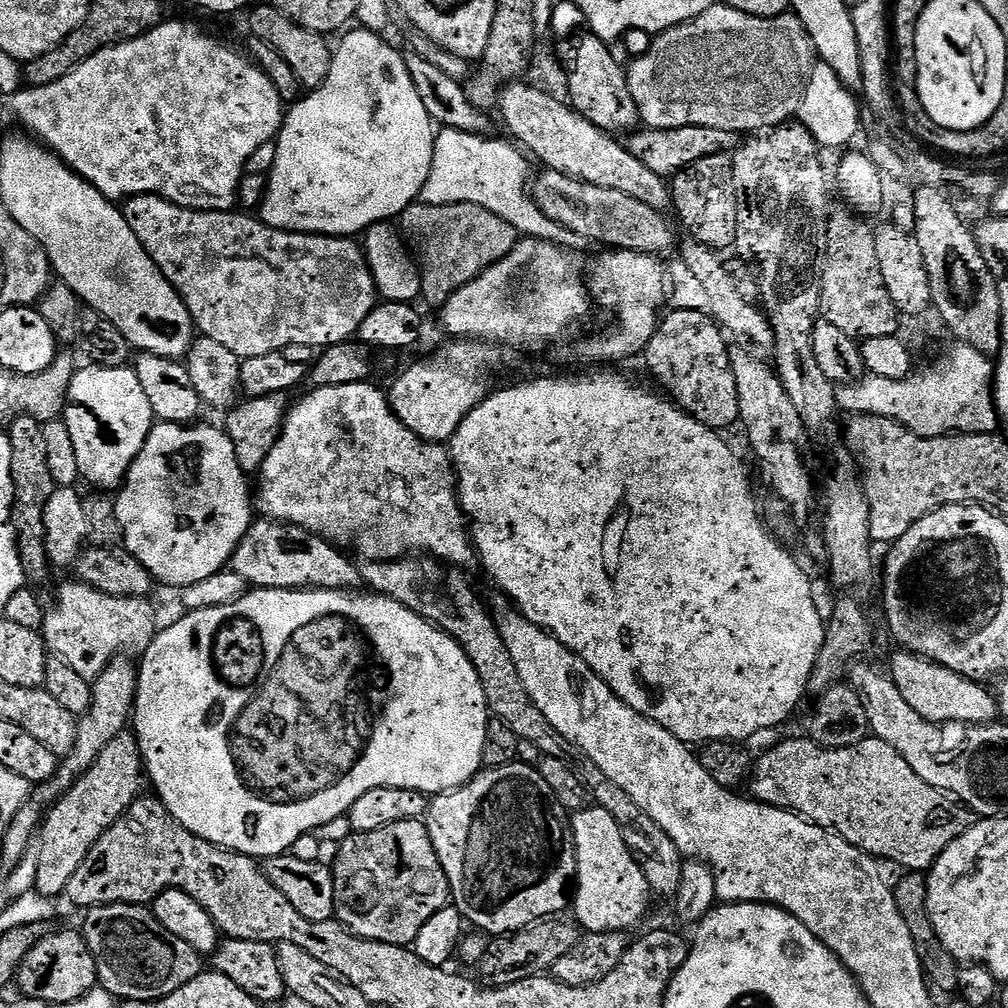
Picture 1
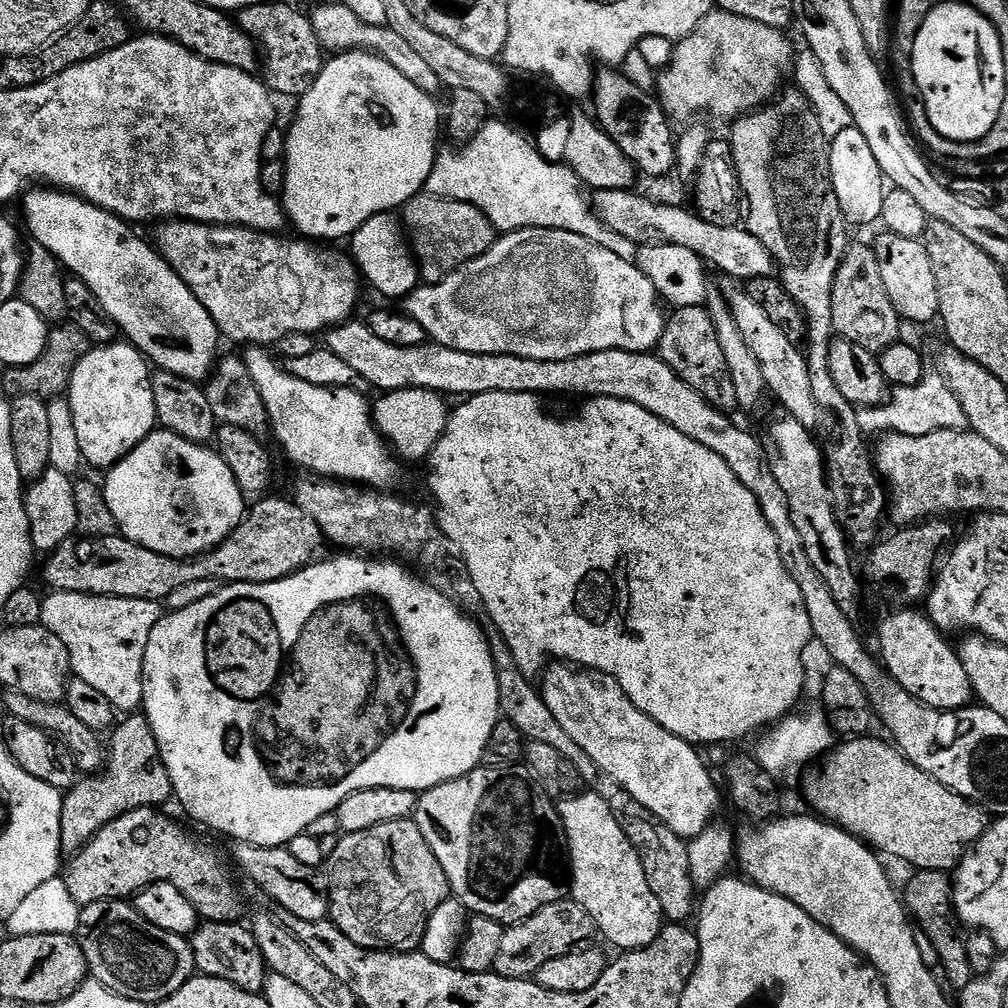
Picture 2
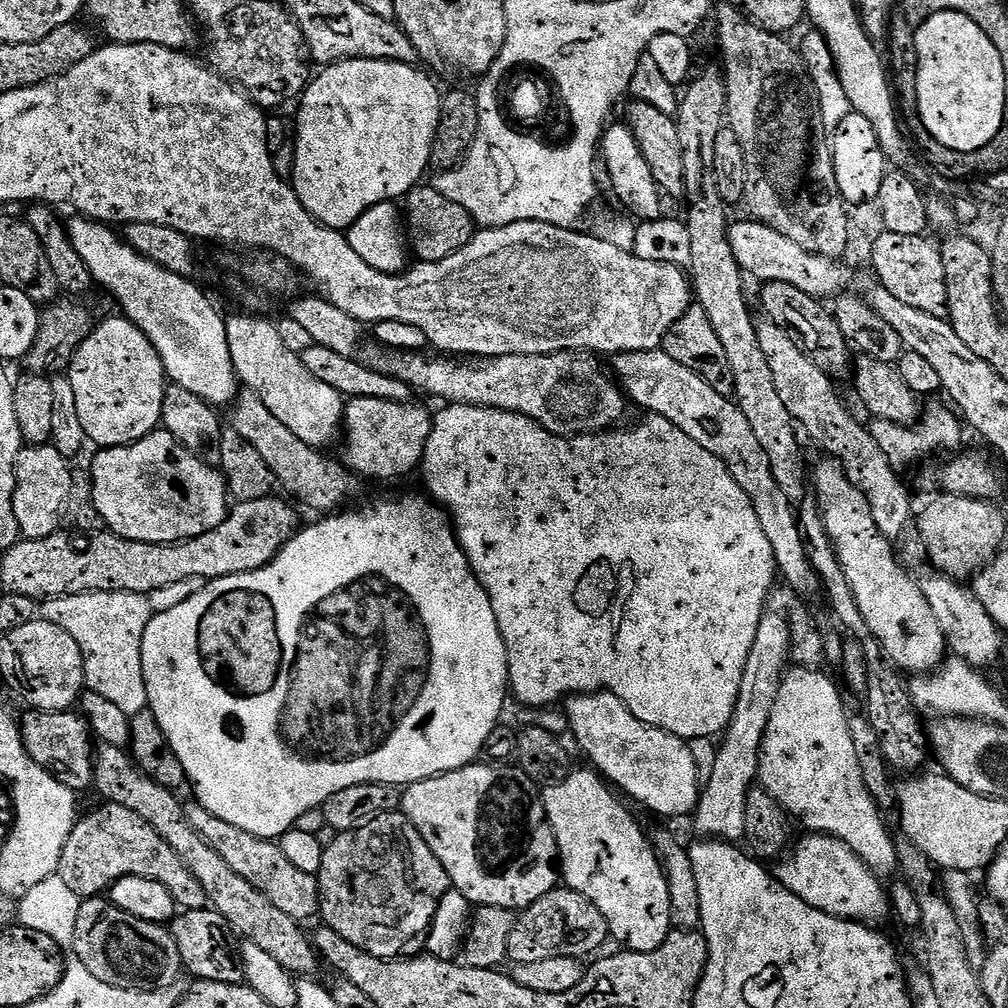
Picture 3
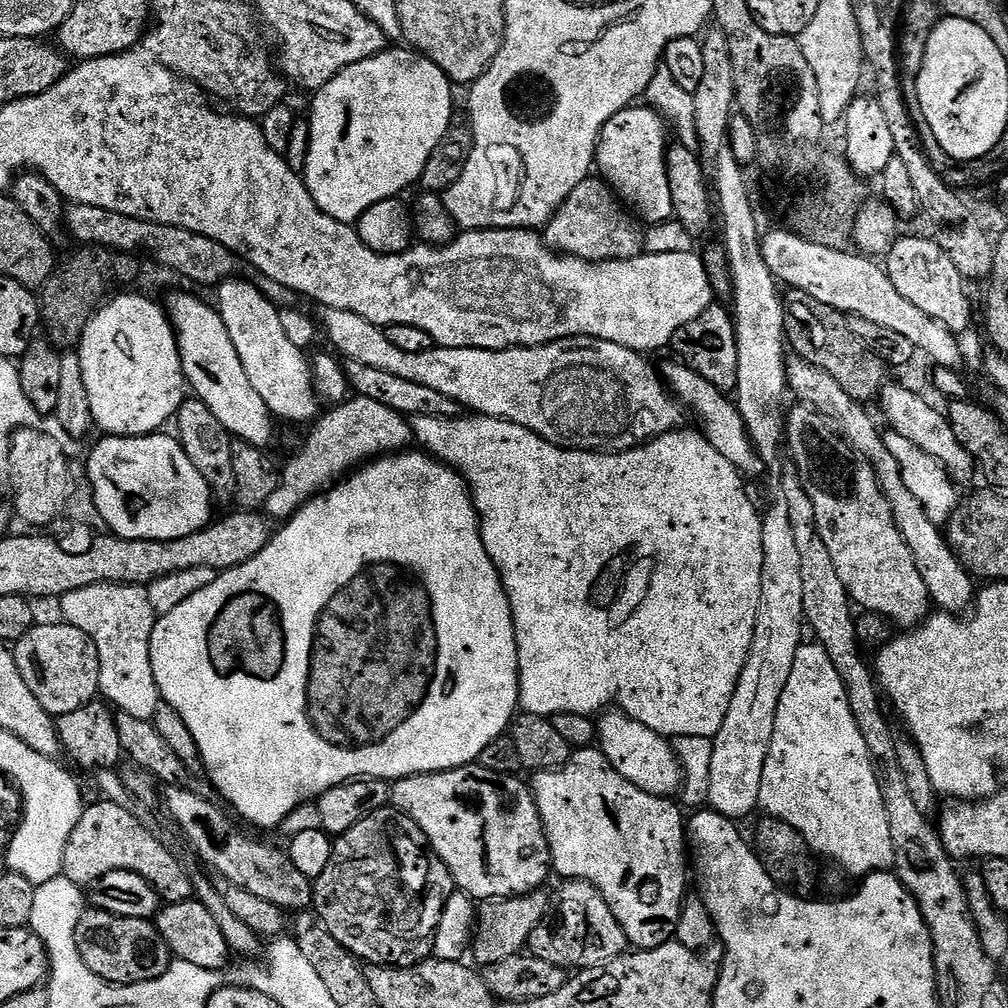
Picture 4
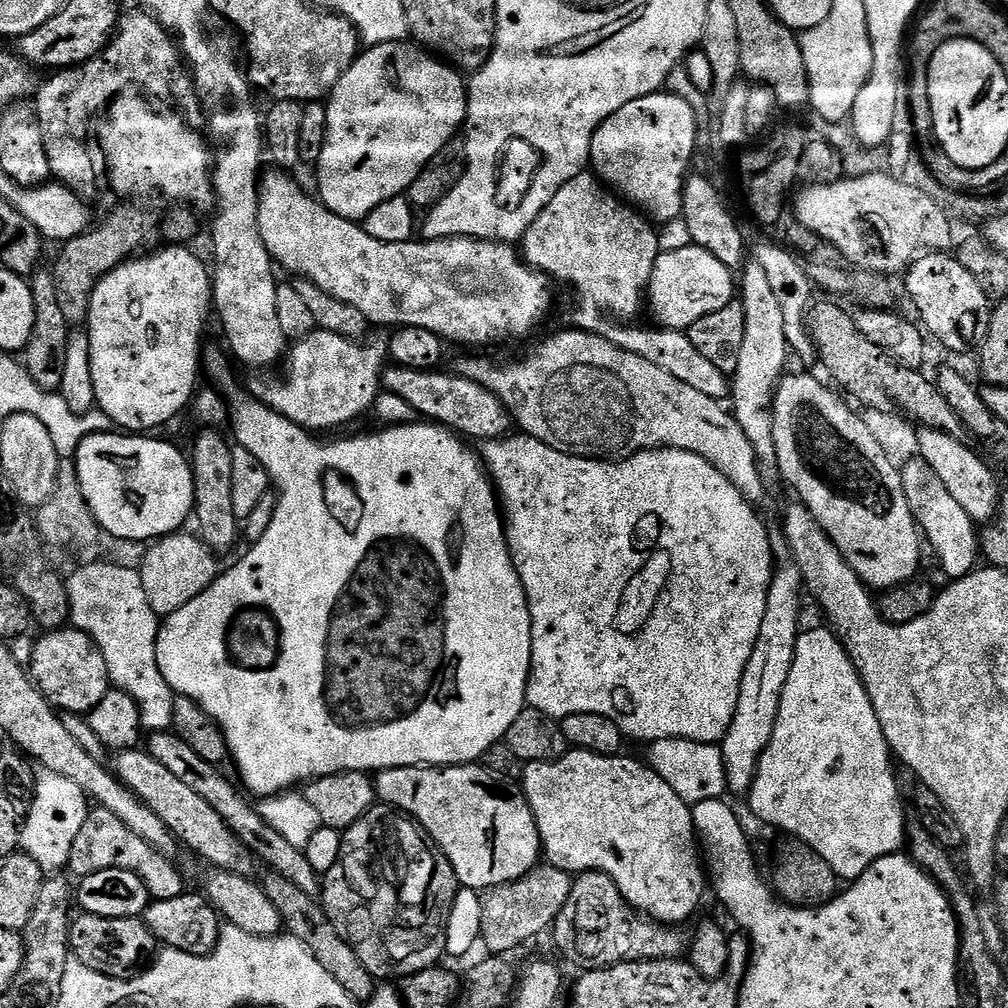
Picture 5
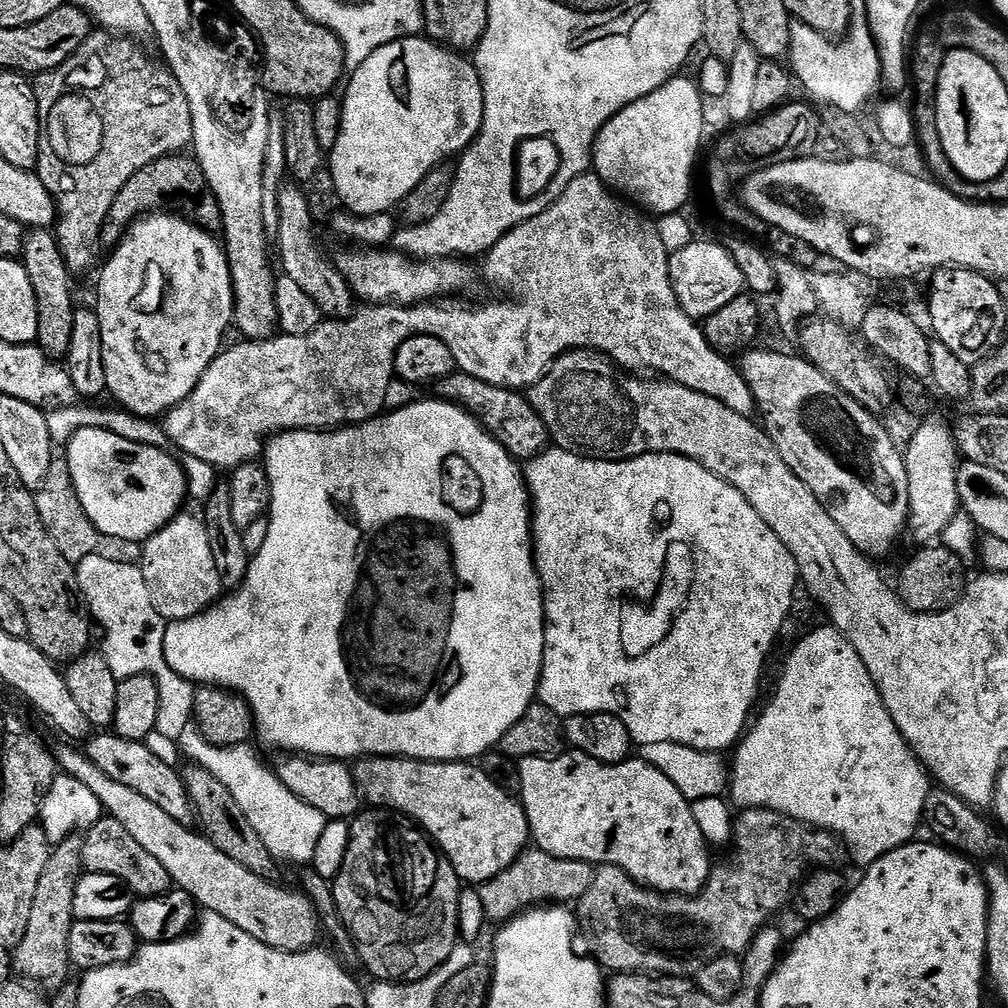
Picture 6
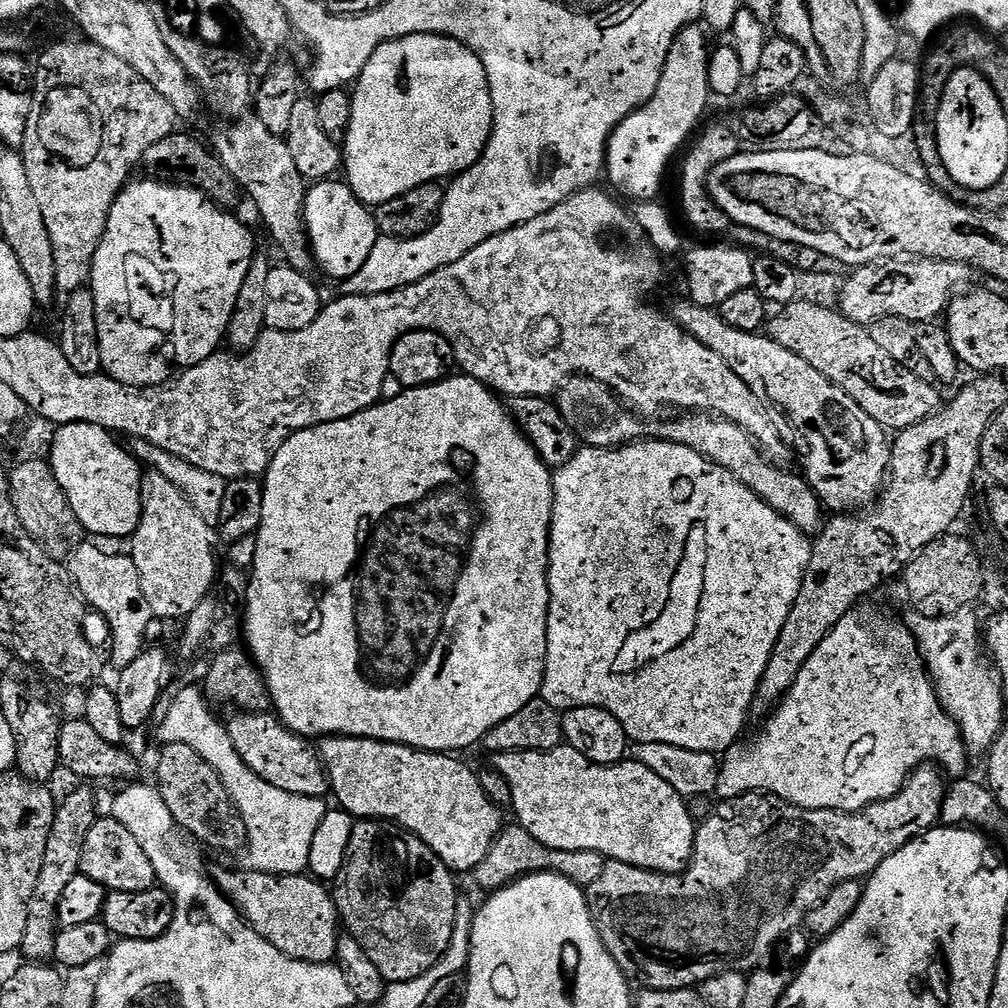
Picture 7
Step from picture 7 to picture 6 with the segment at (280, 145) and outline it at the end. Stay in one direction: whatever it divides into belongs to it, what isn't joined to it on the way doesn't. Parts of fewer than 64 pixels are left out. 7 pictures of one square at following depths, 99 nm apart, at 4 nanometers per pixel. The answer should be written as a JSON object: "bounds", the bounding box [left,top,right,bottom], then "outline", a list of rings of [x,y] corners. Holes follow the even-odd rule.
{"bounds":[274,188,354,320],"outline":[[[284,188],[280,192],[280,217],[276,220],[276,236],[274,232],[274,248],[280,251],[280,264],[283,275],[290,278],[290,282],[294,282],[294,286],[298,286],[298,290],[302,290],[302,294],[306,294],[306,298],[310,298],[310,302],[320,311],[321,317],[330,320],[343,320],[345,316],[352,314],[354,310],[354,297],[352,289],[341,278],[341,274],[337,271],[335,265],[324,257],[322,249],[316,245],[316,232],[312,229],[312,208],[308,205],[308,200],[296,188]]]}

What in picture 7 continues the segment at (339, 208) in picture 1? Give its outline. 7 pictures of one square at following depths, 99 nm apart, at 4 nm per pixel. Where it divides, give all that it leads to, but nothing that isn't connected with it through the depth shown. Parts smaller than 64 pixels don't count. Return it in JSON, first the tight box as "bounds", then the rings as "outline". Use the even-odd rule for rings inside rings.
{"bounds":[342,34,493,206],"outline":[[[414,34],[386,42],[366,62],[352,92],[350,130],[342,145],[346,183],[363,204],[379,206],[423,184],[447,181],[478,162],[488,145],[493,122],[486,66],[474,50],[453,36],[434,34]]]}

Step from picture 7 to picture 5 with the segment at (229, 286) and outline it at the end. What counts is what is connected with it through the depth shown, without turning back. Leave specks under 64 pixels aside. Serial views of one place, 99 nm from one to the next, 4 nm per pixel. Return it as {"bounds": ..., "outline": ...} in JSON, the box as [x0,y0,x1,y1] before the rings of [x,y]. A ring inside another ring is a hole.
{"bounds":[86,246,214,434],"outline":[[[164,246],[159,250],[149,251],[147,254],[137,255],[129,258],[114,270],[110,270],[98,282],[96,289],[90,298],[90,310],[86,321],[86,331],[90,338],[90,374],[94,378],[94,394],[99,411],[105,412],[117,429],[128,434],[148,434],[151,428],[160,428],[168,424],[184,407],[191,405],[194,393],[197,391],[196,375],[202,372],[202,347],[200,339],[204,336],[204,323],[208,320],[208,312],[213,311],[214,301],[212,299],[212,278],[210,268],[203,264],[198,257],[192,253],[193,249],[188,246]]]}

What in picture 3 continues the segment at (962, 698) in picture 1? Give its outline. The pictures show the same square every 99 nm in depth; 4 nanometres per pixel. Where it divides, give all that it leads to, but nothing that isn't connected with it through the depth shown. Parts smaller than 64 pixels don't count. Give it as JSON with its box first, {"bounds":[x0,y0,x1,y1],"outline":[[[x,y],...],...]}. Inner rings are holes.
{"bounds":[810,458,948,674],"outline":[[[820,458],[816,469],[811,469],[810,484],[814,496],[822,505],[826,534],[837,552],[838,562],[853,591],[854,601],[858,610],[866,620],[866,625],[872,631],[872,637],[881,644],[885,655],[904,674],[930,674],[945,663],[948,644],[942,634],[942,626],[938,626],[938,618],[934,618],[934,609],[926,602],[926,594],[918,586],[915,575],[902,563],[893,541],[874,526],[874,514],[870,514],[870,502],[848,481],[848,475],[840,467],[840,461],[835,458]]]}

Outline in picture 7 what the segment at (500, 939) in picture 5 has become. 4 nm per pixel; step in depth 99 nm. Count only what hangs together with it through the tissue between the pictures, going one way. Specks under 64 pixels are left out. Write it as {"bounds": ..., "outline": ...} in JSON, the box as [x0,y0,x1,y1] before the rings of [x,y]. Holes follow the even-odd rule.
{"bounds":[474,826,606,894],"outline":[[[513,826],[513,828],[505,827],[497,836],[495,842],[492,843],[490,854],[475,868],[474,877],[476,876],[477,882],[485,888],[485,893],[488,894],[499,892],[501,888],[508,887],[523,876],[531,876],[533,872],[549,870],[560,876],[570,877],[575,884],[587,886],[598,882],[605,863],[606,857],[594,850],[554,850],[538,842],[538,838],[534,838],[534,834],[530,834],[525,828]]]}

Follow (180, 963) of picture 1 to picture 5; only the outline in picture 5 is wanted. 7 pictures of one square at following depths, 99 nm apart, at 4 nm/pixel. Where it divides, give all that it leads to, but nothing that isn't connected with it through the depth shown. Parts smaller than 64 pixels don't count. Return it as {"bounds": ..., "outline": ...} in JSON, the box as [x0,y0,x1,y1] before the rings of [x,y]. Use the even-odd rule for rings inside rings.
{"bounds":[68,914,158,978],"outline":[[[80,914],[73,919],[72,927],[68,930],[68,946],[71,955],[90,966],[90,970],[101,972],[103,976],[128,978],[153,959],[158,941],[152,937],[152,931],[144,925],[143,919],[102,918]]]}

